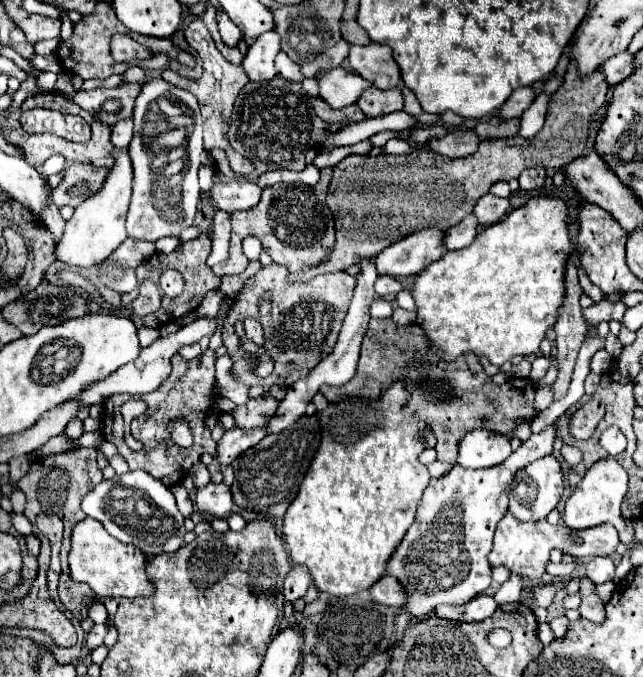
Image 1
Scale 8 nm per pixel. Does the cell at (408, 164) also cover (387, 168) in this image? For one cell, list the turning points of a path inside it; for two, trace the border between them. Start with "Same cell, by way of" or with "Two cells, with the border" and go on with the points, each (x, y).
Same cell, by way of (398, 169)

